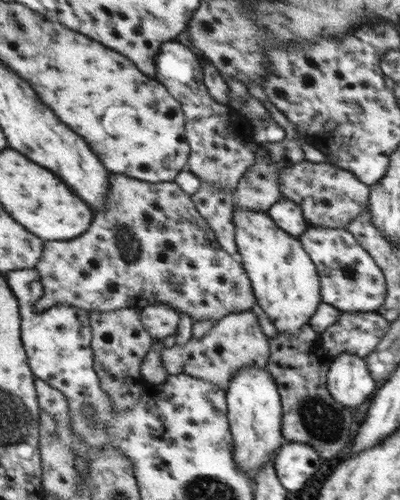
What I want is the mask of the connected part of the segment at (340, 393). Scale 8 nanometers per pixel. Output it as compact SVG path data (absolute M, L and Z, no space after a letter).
M341 353L329 365L327 388L338 403L353 410L366 401L376 383L364 358L356 353Z

